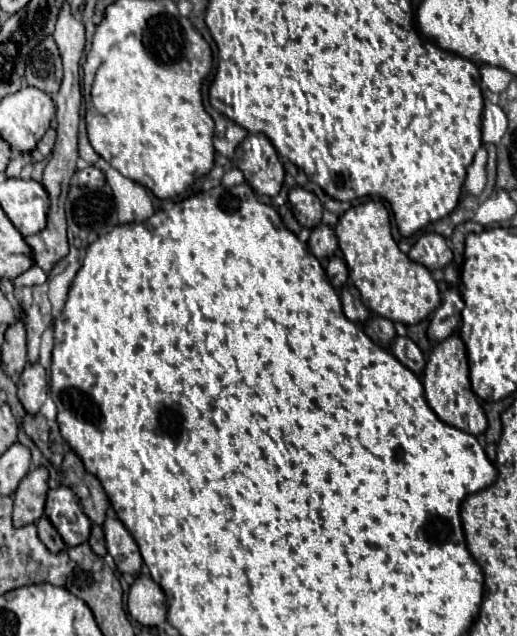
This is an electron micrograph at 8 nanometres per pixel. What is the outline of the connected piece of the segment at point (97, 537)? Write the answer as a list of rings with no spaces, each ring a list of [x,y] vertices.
[[[92,526],[92,536],[90,536],[90,548],[98,556],[106,556],[106,540],[104,540],[104,530],[100,526]]]

